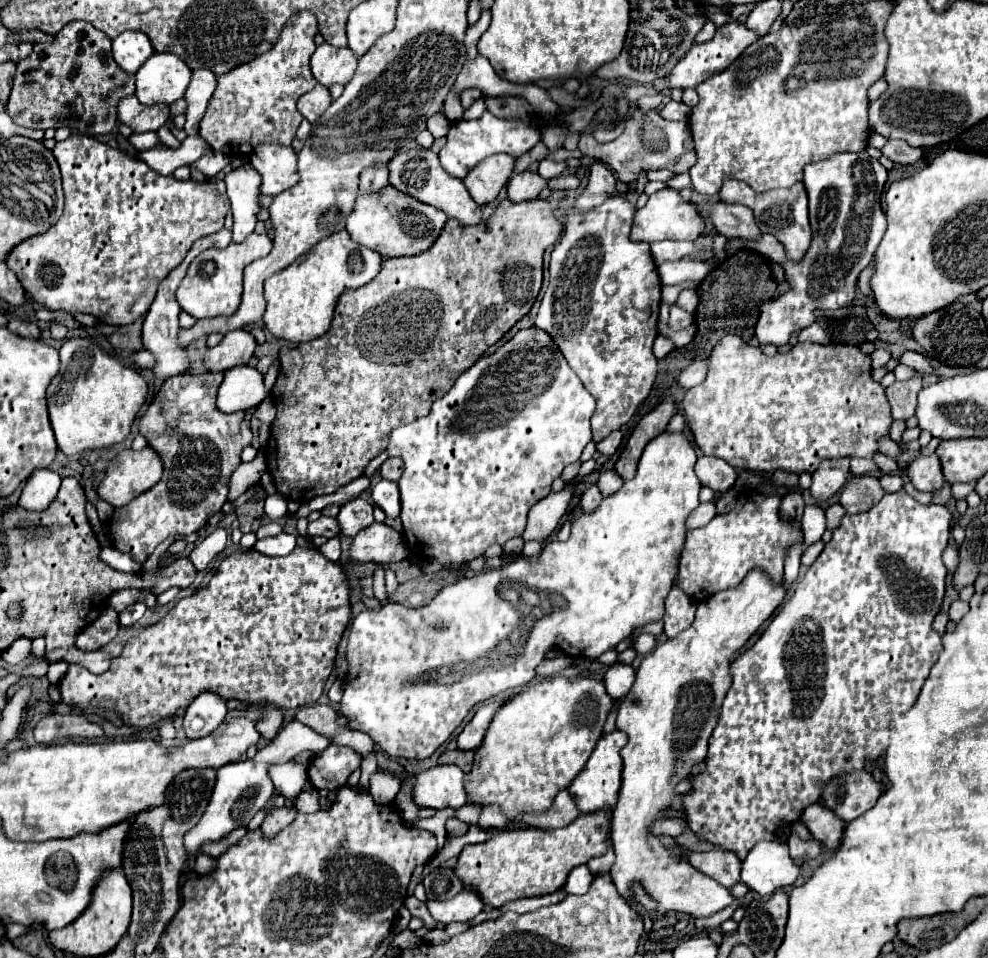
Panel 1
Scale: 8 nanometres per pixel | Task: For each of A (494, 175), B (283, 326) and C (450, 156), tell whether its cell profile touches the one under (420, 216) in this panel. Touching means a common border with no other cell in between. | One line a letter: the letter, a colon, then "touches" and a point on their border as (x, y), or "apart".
A: apart
B: touches (363, 245)
C: apart

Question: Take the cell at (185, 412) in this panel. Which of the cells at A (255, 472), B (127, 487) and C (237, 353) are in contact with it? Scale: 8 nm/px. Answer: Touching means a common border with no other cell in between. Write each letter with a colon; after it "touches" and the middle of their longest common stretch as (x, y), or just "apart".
A: touches (229, 480)
B: touches (152, 485)
C: touches (215, 372)

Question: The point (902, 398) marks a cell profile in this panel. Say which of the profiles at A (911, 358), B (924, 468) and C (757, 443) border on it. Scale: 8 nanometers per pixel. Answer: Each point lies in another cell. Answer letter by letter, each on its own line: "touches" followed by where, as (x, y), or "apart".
A: touches (921, 372)
B: apart
C: touches (889, 405)

